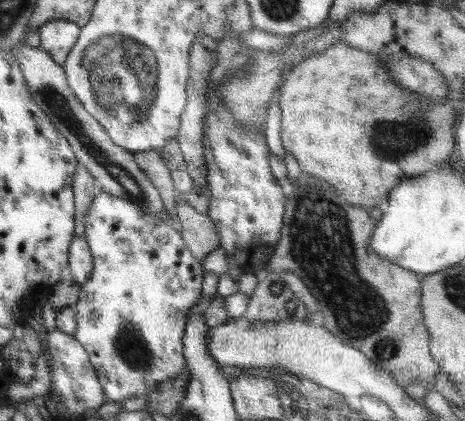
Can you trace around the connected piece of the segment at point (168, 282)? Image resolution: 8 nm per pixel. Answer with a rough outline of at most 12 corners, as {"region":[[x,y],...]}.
{"region":[[101,192],[73,337],[105,401],[185,365],[204,276],[177,225]]}

